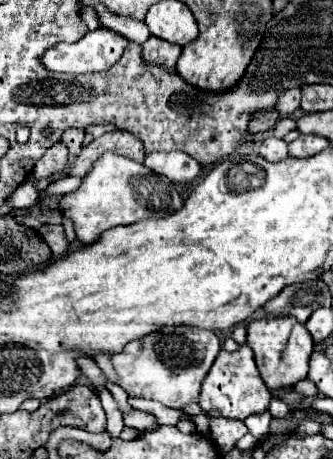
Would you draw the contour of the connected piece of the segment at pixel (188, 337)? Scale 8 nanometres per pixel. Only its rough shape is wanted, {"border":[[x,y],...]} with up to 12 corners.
{"border":[[164,327],[112,355],[130,397],[196,403],[220,341]]}

